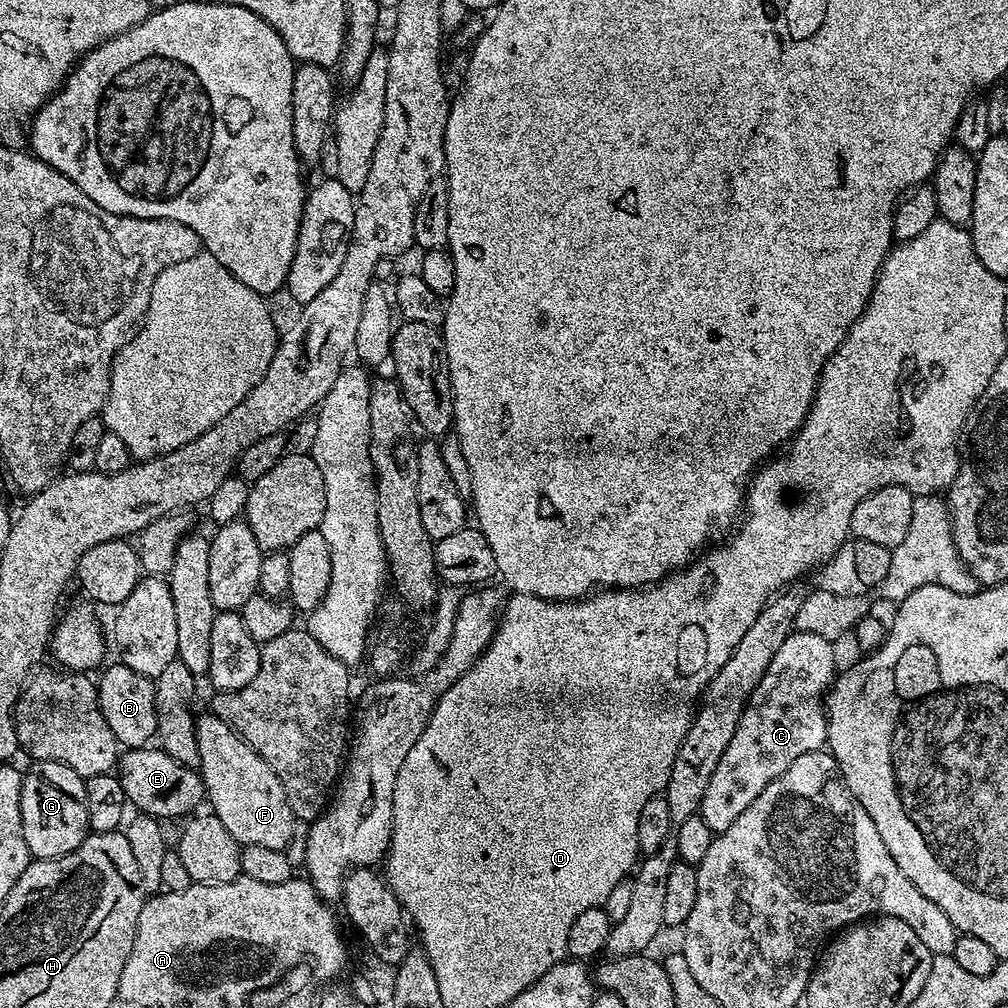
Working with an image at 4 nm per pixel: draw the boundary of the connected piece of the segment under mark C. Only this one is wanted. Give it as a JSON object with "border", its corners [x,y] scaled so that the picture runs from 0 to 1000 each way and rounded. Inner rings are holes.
{"border":[[[787,627],[772,641],[772,649],[764,653],[760,669],[744,688],[732,724],[724,732],[724,740],[716,744],[712,762],[704,771],[704,780],[696,788],[692,809],[707,827],[724,823],[728,815],[796,748],[813,746],[821,737],[819,688],[830,670],[826,636],[803,627]]]}

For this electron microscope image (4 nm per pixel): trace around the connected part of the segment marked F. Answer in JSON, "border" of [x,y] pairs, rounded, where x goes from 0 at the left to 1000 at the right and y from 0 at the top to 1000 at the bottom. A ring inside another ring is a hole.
{"border":[[[209,706],[197,709],[194,716],[197,742],[197,767],[201,772],[205,797],[209,807],[227,823],[229,830],[239,839],[265,839],[268,843],[282,843],[291,828],[294,814],[284,792],[283,782],[276,775],[271,761],[243,736],[225,714]]]}

